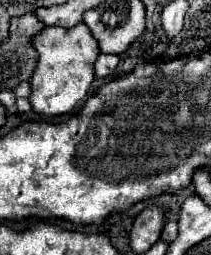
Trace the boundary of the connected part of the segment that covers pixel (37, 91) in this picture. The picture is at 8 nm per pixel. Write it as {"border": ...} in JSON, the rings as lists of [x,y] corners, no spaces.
{"border":[[[84,23],[72,29],[66,27],[46,27],[38,37],[34,37],[34,47],[38,51],[38,67],[30,79],[32,85],[32,109],[40,115],[62,115],[70,113],[78,101],[82,101],[94,81],[94,61],[100,55],[98,41],[92,37]]]}

